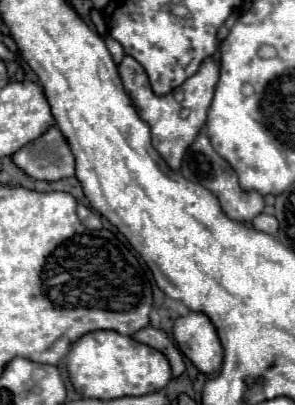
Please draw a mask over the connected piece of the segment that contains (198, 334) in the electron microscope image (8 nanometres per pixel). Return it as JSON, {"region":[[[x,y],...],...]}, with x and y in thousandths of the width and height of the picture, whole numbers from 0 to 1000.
{"region":[[[637,773],[603,783],[590,798],[590,837],[678,921],[712,926],[746,916],[759,872],[732,812],[698,778]]]}

